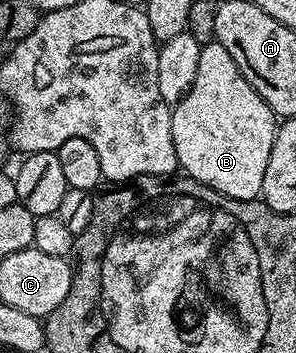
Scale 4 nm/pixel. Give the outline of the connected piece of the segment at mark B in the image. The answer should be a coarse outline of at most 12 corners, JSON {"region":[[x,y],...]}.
{"region":[[202,46],[171,137],[188,178],[260,196],[279,119]]}

